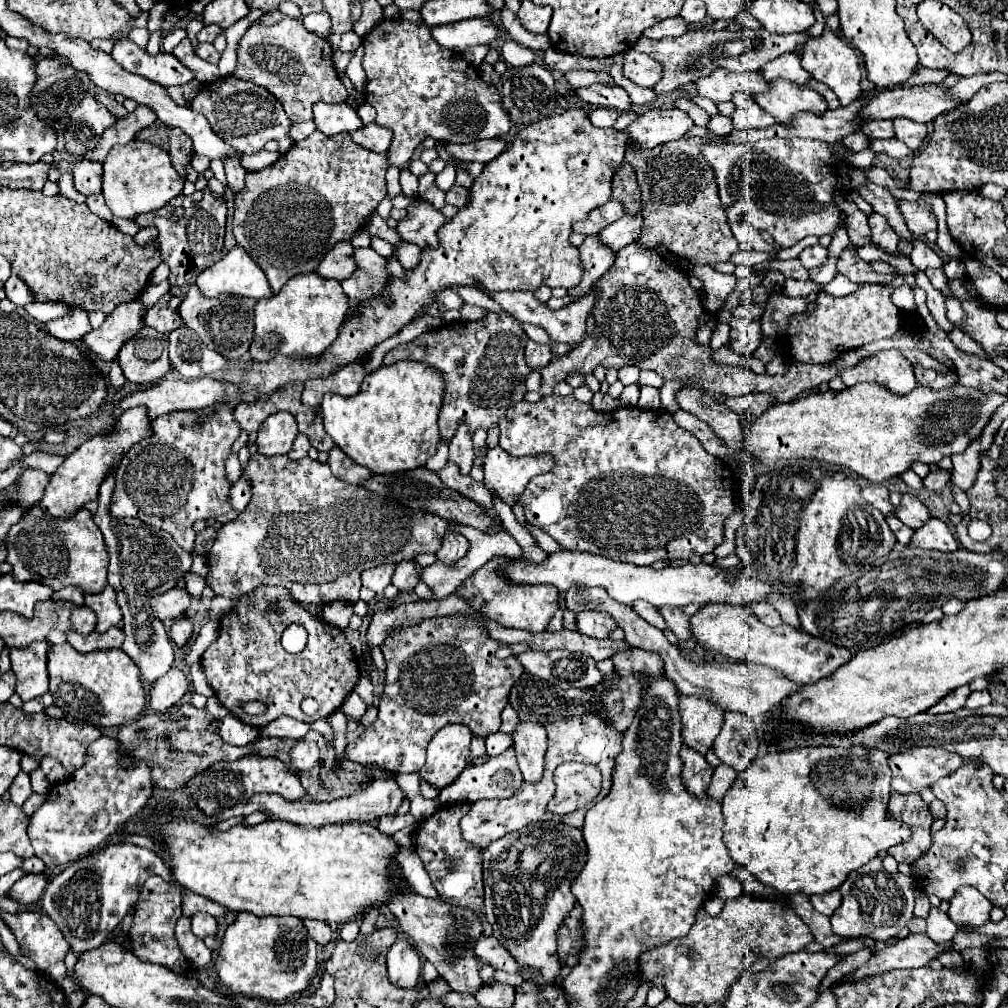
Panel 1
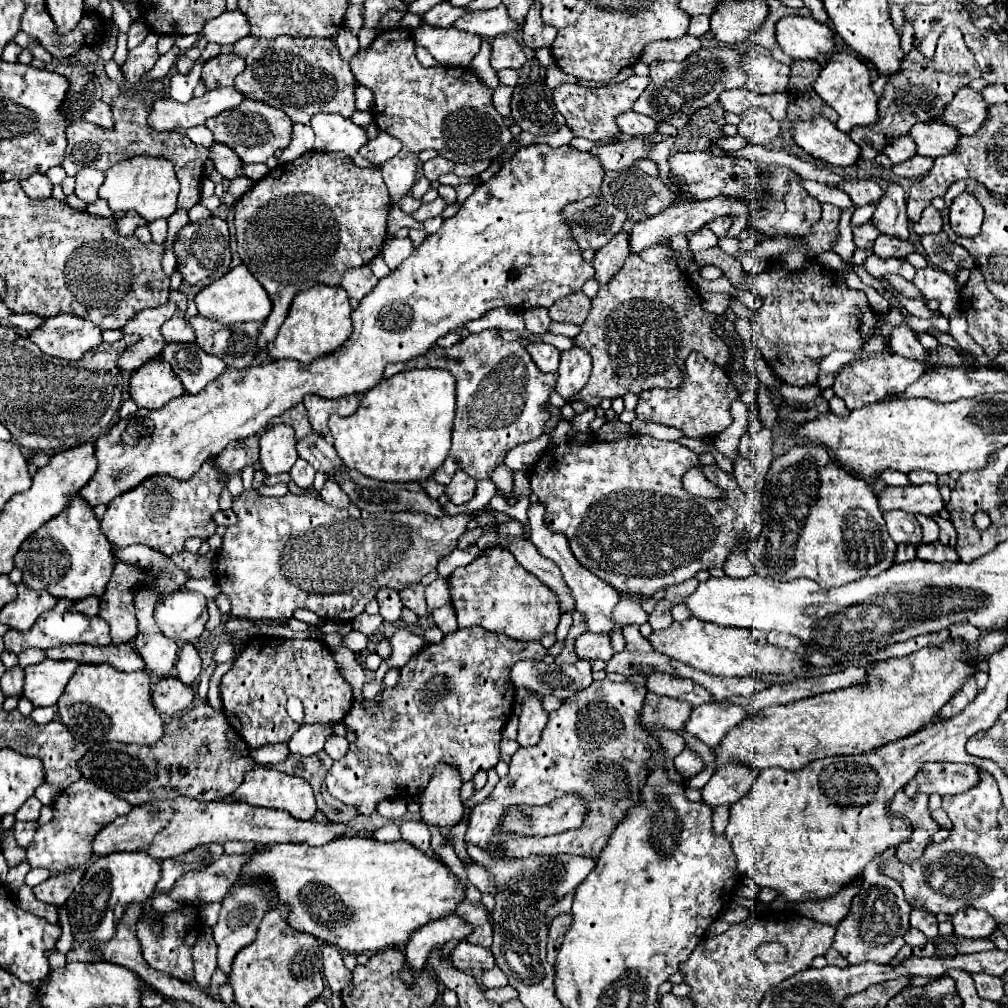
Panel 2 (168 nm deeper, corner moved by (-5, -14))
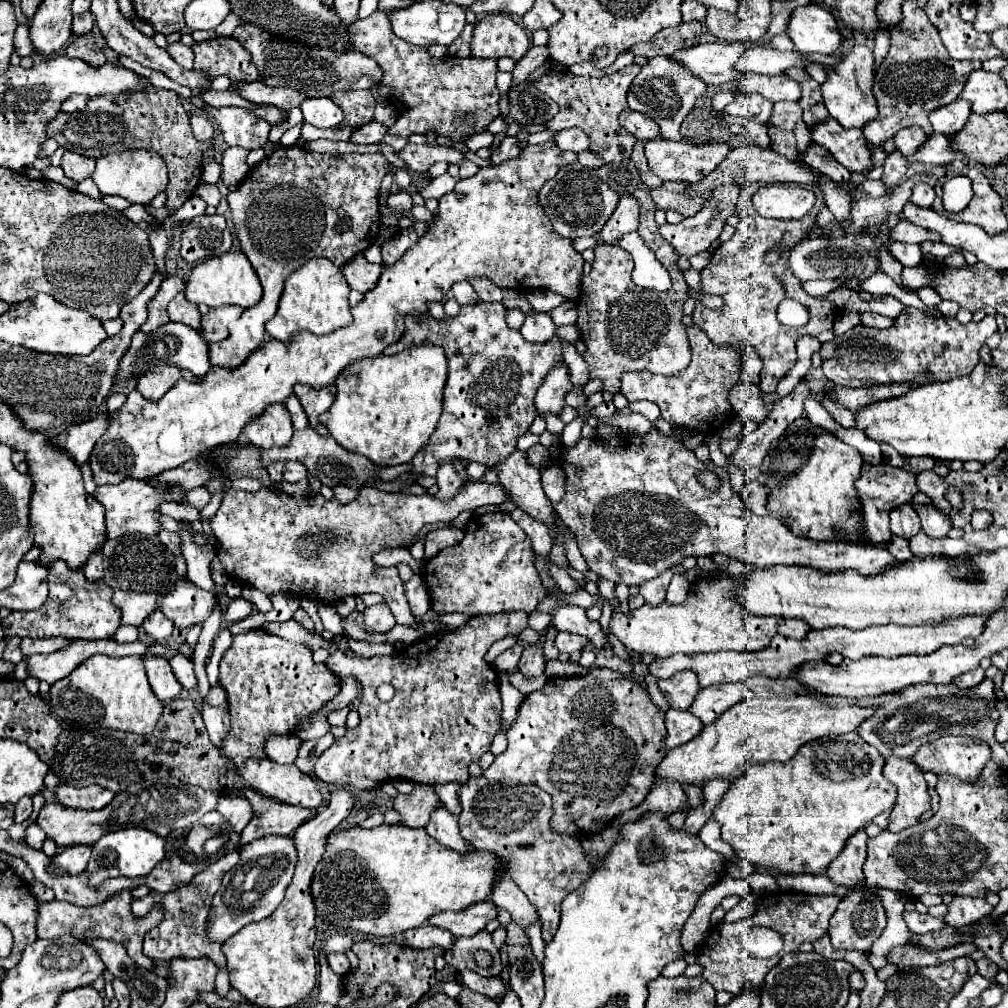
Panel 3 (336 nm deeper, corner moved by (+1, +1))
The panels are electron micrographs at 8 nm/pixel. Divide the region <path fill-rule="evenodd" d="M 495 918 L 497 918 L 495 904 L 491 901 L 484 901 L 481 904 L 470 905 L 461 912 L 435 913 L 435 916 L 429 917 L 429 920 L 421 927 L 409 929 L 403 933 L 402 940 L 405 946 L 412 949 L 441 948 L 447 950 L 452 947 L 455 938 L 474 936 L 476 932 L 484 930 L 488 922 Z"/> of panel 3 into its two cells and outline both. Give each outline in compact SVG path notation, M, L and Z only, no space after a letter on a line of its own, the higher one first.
M484 901L481 904L470 905L461 912L435 913L435 916L429 917L426 923L447 929L451 935L454 935L454 938L462 938L481 932L488 922L495 918L497 918L495 904L491 901Z
M425 923L421 927L409 929L403 933L402 940L405 946L412 949L441 948L447 950L452 947L455 938L447 929Z

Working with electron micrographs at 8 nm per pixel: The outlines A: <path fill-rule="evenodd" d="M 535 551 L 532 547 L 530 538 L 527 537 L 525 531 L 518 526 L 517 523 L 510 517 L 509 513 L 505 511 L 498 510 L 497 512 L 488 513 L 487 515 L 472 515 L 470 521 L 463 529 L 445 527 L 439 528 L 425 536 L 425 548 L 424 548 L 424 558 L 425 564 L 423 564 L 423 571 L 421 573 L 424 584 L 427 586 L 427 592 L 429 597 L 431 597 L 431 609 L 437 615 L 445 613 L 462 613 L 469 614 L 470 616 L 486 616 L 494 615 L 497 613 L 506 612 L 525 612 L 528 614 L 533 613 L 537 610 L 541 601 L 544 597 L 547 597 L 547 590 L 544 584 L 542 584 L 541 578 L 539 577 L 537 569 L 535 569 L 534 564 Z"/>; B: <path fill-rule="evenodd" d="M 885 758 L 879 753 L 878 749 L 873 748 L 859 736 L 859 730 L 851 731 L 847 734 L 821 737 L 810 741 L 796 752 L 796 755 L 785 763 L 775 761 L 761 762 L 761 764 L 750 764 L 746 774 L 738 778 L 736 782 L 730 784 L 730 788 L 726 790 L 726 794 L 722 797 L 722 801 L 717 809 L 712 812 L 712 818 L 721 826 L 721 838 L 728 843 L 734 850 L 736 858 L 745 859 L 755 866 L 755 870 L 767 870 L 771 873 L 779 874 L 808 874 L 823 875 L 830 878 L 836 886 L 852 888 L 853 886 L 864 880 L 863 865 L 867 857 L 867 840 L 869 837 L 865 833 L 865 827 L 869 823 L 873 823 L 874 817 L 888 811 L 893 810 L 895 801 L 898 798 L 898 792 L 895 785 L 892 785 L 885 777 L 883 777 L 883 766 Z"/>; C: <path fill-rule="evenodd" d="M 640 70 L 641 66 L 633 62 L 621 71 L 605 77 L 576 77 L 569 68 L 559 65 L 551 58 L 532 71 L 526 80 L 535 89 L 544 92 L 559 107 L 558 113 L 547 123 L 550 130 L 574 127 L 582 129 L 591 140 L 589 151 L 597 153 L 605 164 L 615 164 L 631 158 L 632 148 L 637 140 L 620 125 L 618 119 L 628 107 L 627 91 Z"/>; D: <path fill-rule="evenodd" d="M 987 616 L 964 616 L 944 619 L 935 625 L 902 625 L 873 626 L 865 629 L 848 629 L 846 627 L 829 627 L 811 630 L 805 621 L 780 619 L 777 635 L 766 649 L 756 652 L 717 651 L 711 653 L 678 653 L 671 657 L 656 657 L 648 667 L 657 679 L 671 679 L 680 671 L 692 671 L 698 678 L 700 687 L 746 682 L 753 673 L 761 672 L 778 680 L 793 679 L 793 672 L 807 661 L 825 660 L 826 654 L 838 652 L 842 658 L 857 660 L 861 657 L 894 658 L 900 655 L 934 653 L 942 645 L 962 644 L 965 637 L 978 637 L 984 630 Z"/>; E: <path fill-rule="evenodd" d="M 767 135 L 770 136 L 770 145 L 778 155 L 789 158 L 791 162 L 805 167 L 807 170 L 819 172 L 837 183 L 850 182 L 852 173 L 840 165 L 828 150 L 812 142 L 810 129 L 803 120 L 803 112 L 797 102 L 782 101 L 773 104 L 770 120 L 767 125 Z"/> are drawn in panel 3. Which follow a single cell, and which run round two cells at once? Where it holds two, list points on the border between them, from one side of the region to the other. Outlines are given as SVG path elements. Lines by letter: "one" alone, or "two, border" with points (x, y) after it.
A: two, border (465, 528), (464, 536), (460, 540), (440, 550), (425, 561)
B: two, border (864, 828), (860, 828), (845, 843), (840, 852), (829, 863), (825, 873)
C: one
D: two, border (811, 630), (800, 639), (781, 633), (777, 634)
E: two, border (811, 141), (803, 159), (813, 170)

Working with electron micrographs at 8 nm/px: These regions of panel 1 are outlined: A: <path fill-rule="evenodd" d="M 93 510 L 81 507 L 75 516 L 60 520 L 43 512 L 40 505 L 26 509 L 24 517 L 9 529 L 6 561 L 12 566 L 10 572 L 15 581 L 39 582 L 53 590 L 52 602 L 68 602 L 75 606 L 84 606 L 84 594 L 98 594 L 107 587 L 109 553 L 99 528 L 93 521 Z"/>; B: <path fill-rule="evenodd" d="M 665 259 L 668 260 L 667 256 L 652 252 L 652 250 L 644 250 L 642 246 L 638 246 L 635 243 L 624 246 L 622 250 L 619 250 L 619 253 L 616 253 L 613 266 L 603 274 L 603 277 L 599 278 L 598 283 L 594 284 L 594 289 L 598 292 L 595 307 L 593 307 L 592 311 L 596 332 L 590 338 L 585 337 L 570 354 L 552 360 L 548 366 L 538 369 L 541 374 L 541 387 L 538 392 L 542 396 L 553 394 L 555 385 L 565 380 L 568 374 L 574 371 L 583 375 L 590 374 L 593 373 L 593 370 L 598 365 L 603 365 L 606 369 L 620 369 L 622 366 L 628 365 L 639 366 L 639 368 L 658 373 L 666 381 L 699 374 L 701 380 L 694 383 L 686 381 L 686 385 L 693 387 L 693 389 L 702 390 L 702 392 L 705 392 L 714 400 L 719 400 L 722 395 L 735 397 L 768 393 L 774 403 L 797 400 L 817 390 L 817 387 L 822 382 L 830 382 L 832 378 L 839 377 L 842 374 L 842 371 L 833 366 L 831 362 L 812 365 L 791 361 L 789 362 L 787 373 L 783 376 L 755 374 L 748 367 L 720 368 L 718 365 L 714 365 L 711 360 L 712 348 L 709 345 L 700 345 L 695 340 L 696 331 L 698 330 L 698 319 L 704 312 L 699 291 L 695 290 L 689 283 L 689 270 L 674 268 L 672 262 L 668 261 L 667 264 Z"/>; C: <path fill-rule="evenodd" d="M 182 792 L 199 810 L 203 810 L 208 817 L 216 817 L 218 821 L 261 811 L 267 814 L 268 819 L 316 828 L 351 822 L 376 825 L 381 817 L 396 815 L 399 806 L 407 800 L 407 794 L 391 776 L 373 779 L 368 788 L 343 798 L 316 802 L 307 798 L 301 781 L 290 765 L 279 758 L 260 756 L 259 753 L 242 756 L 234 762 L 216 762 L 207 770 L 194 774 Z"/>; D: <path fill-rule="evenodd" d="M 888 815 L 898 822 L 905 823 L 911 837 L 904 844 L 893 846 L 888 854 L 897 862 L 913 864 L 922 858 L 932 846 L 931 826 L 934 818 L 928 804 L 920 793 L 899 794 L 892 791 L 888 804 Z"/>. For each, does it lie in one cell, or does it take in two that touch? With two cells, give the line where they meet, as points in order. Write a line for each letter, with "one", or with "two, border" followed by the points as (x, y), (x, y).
A: two, border (53, 591), (67, 585), (76, 585), (84, 593)
B: one
C: two, border (306, 798), (290, 800), (278, 794), (259, 793), (241, 803), (227, 806), (216, 816)
D: one

